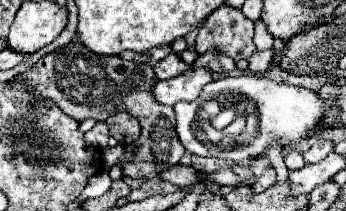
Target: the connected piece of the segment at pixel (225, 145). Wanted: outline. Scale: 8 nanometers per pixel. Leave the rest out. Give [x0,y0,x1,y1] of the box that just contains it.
[173,74,327,164]

